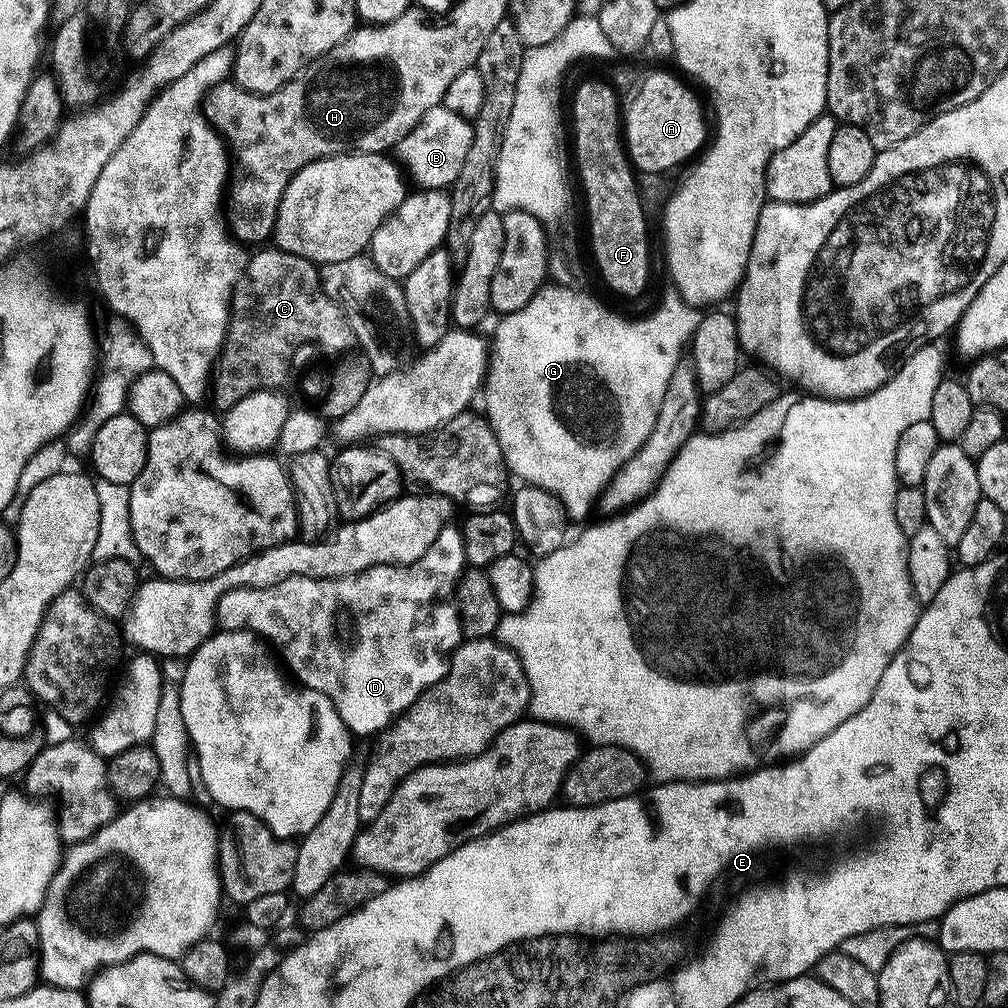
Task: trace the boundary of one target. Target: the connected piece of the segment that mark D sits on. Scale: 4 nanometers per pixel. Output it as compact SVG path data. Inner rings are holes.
M452 527L441 530L438 538L434 538L434 546L413 564L367 568L357 576L339 576L336 580L291 576L274 586L230 590L222 594L216 607L217 625L230 632L241 629L255 632L269 645L277 644L286 668L288 663L287 671L303 687L318 690L330 698L353 737L375 737L426 688L444 677L452 653L462 643L456 583L466 567L466 546L463 531Z

